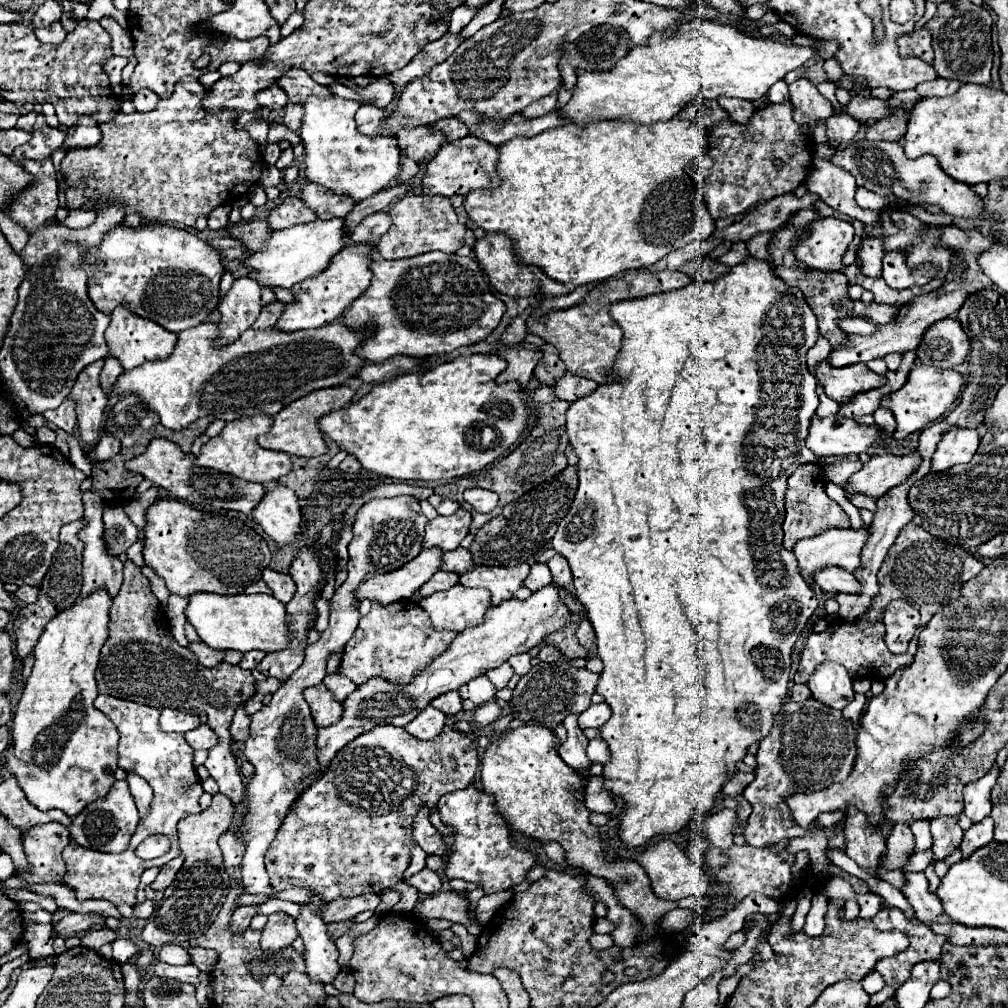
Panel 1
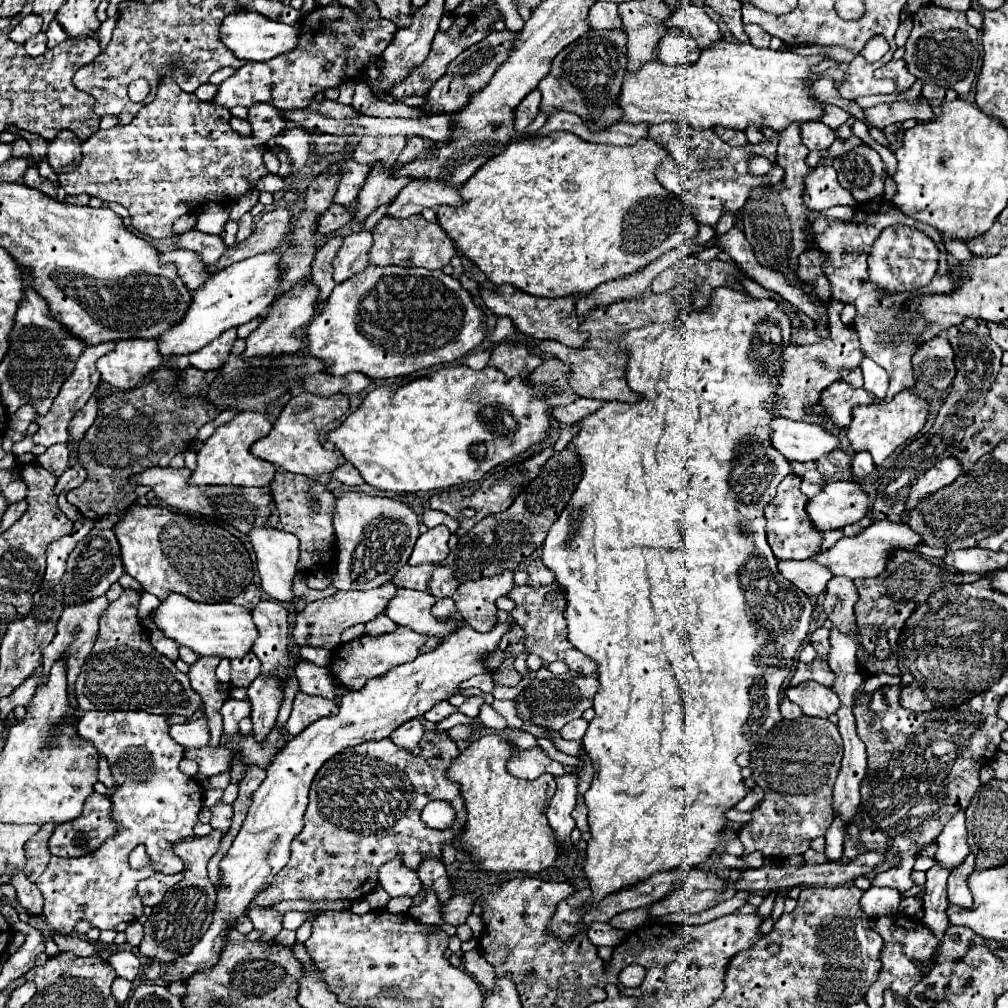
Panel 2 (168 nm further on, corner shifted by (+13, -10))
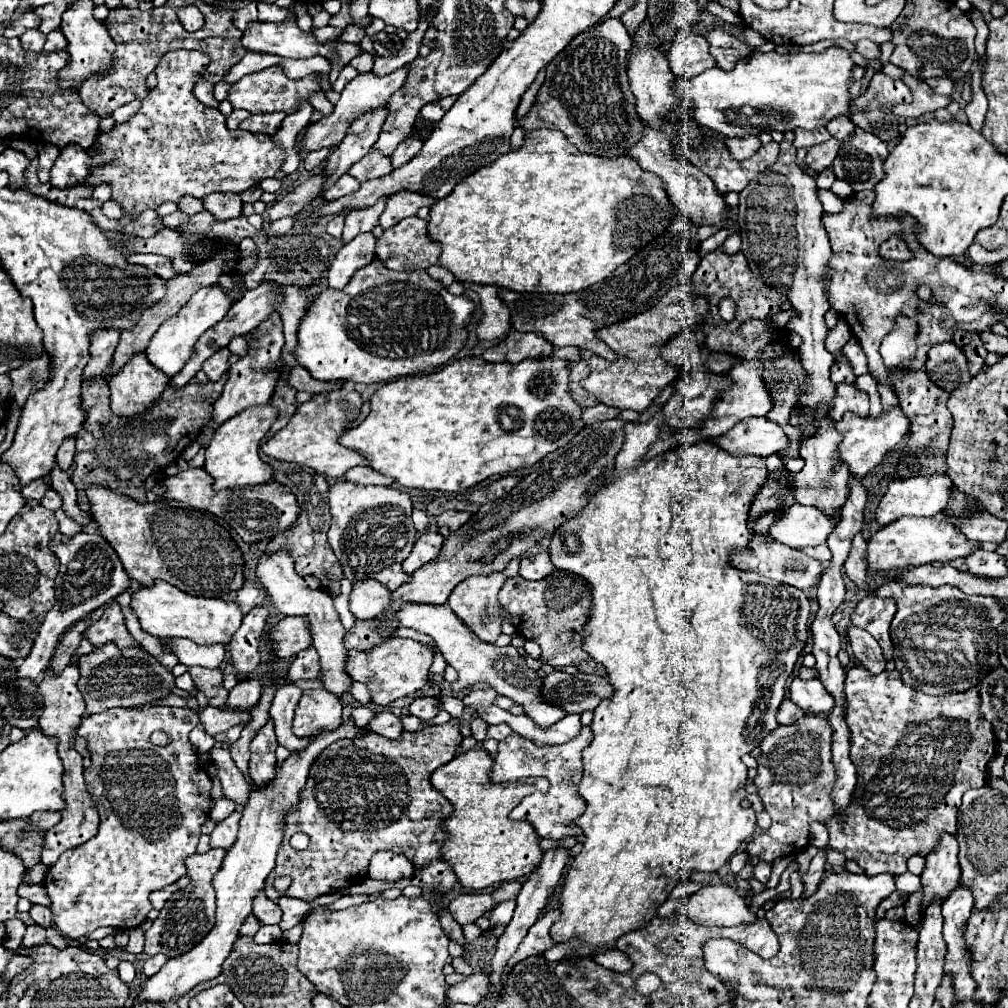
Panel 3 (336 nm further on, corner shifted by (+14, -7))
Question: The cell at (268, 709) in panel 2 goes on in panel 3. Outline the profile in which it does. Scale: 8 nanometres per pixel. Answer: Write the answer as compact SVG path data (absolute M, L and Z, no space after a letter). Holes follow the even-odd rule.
M268 719L266 725L256 733L250 745L250 775L254 779L254 787L262 787L274 777L276 747L278 747L278 741L274 735L274 721Z

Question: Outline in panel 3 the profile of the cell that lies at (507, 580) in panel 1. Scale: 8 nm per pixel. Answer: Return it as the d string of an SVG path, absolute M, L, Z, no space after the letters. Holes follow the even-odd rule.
M496 571L490 575L474 575L474 577L466 577L450 595L448 605L452 607L452 611L464 621L468 623L468 627L486 643L494 643L496 637L500 635L500 603L498 603L498 591L504 585L506 575Z

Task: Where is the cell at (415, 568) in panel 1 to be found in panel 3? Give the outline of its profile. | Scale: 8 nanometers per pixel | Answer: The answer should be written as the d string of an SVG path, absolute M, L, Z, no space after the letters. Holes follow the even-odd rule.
M284 617L276 627L268 631L270 639L276 641L276 649L280 659L288 659L298 655L300 651L312 647L312 635L306 617Z

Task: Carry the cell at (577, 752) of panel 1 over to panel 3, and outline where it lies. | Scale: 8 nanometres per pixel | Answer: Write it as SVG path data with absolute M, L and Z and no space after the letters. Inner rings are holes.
M554 847L554 849L550 849L550 851L544 853L544 859L542 859L540 867L524 881L522 891L520 891L520 895L518 895L518 899L516 899L516 909L514 909L512 921L508 923L506 931L502 933L502 937L498 939L498 945L496 945L496 953L494 953L494 959L492 959L492 973L490 973L490 983L492 983L492 985L502 983L502 973L504 973L504 969L506 969L506 965L508 965L508 959L514 955L516 947L518 947L520 941L526 937L528 929L530 929L530 927L536 923L536 919L540 917L540 913L542 913L544 905L546 905L546 899L548 899L548 895L554 891L554 887L558 885L560 875L562 875L562 869L564 869L564 865L568 863L568 859L570 859L568 849L564 849L564 847Z

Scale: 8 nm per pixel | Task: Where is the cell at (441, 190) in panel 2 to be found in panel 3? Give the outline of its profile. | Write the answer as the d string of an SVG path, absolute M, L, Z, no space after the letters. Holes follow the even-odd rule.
M398 191L388 199L386 209L380 215L380 225L382 225L382 229L388 229L388 227L396 225L398 221L402 221L410 215L416 215L416 211L420 207L424 207L424 205L430 207L432 203L434 203L434 199L428 195L420 195L420 193L412 193L412 191Z

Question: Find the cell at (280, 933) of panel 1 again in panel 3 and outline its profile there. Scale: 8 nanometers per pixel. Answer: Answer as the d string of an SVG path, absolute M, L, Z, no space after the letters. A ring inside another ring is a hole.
M260 891L254 899L254 911L256 919L262 923L262 925L278 925L280 919L282 919L282 909L278 907L278 903L266 899L264 891Z

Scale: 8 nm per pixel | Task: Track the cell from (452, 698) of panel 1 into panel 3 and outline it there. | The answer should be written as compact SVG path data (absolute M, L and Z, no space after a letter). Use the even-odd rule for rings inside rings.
M418 697L418 699L414 699L414 703L408 709L412 715L420 717L422 721L430 721L442 709L442 705L438 701L440 701L438 697Z

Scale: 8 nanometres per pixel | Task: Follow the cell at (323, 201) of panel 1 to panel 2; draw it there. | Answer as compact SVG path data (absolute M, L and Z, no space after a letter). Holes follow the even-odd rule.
M333 204L319 220L317 226L317 238L319 236L329 236L335 234L339 228L343 228L351 220L351 212L339 204Z

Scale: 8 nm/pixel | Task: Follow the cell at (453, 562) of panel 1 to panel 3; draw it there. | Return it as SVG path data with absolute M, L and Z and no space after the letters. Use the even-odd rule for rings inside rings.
M394 563L394 567L386 567L386 571L380 571L378 575L374 575L376 581L384 583L390 591L398 589L402 583L406 583L410 579L410 575L406 575L402 571L402 565L400 563Z

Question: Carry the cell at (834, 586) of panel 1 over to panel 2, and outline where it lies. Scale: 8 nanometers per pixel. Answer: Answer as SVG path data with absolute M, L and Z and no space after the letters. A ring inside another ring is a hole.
M813 558L801 560L801 562L797 562L797 560L779 560L777 570L785 580L793 582L807 596L823 594L825 588L827 588L827 582L833 578L833 574L825 566L817 564Z

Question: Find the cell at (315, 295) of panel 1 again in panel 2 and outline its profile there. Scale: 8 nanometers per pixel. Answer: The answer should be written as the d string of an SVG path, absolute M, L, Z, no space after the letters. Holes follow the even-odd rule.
M307 280L303 286L297 286L289 294L279 298L275 302L275 306L271 304L271 310L269 310L267 318L245 340L247 348L243 352L243 358L245 356L247 358L267 358L267 356L279 356L279 354L293 354L293 352L297 352L301 342L293 336L293 332L295 332L295 328L299 328L303 324L309 324L315 318L315 312L317 312L317 304L315 304L317 294L319 294L319 290L315 288L315 284L311 280Z

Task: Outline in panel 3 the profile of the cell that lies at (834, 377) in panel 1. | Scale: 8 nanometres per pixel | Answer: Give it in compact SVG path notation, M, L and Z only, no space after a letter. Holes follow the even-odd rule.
M840 383L836 385L836 399L834 399L834 411L830 411L830 417L842 419L842 415L846 411L854 411L858 415L868 415L870 409L870 399L866 391L860 391L854 385L848 383Z

